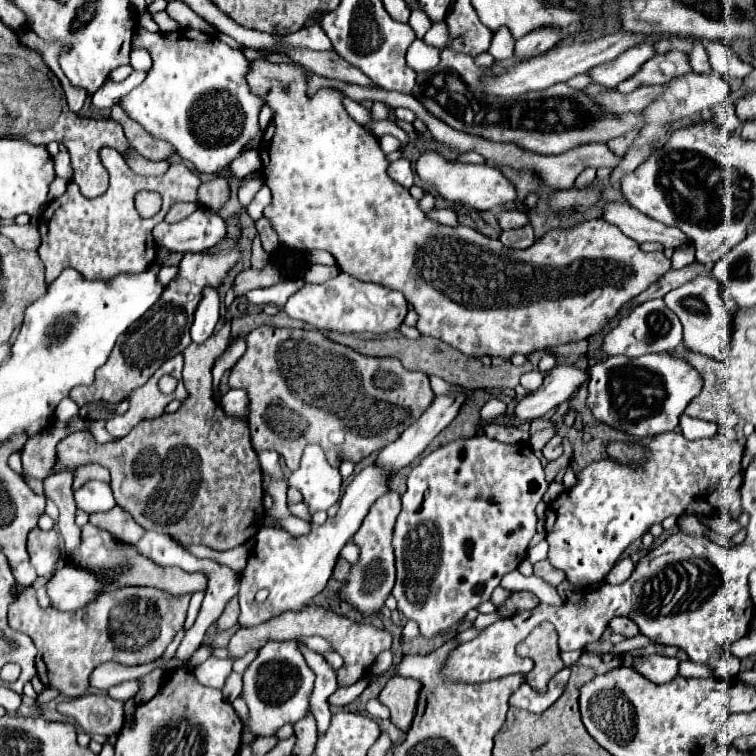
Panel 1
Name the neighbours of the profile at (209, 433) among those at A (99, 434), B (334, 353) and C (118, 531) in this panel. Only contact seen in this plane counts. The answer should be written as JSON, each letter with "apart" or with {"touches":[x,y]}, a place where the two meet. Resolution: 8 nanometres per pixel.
{"A":{"touches":[100,442]},"B":{"touches":[249,434]},"C":{"touches":[131,516]}}

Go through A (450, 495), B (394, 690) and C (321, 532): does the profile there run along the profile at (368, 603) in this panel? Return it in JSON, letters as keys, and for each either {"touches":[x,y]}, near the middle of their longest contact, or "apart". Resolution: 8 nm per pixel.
{"A":{"touches":[393,547]},"B":"apart","C":{"touches":[367,513]}}

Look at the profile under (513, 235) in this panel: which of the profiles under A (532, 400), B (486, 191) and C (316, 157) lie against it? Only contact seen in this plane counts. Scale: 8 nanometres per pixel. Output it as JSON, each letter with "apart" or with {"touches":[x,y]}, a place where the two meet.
{"A":"apart","B":"apart","C":{"touches":[513,247]}}

